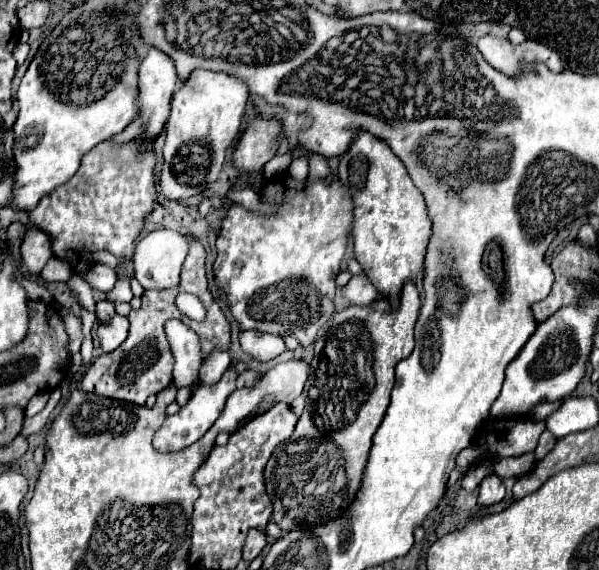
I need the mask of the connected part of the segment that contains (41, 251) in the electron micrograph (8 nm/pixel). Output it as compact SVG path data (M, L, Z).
M27 230L27 236L21 244L21 260L29 268L31 274L39 274L41 268L51 258L51 238L39 230Z

